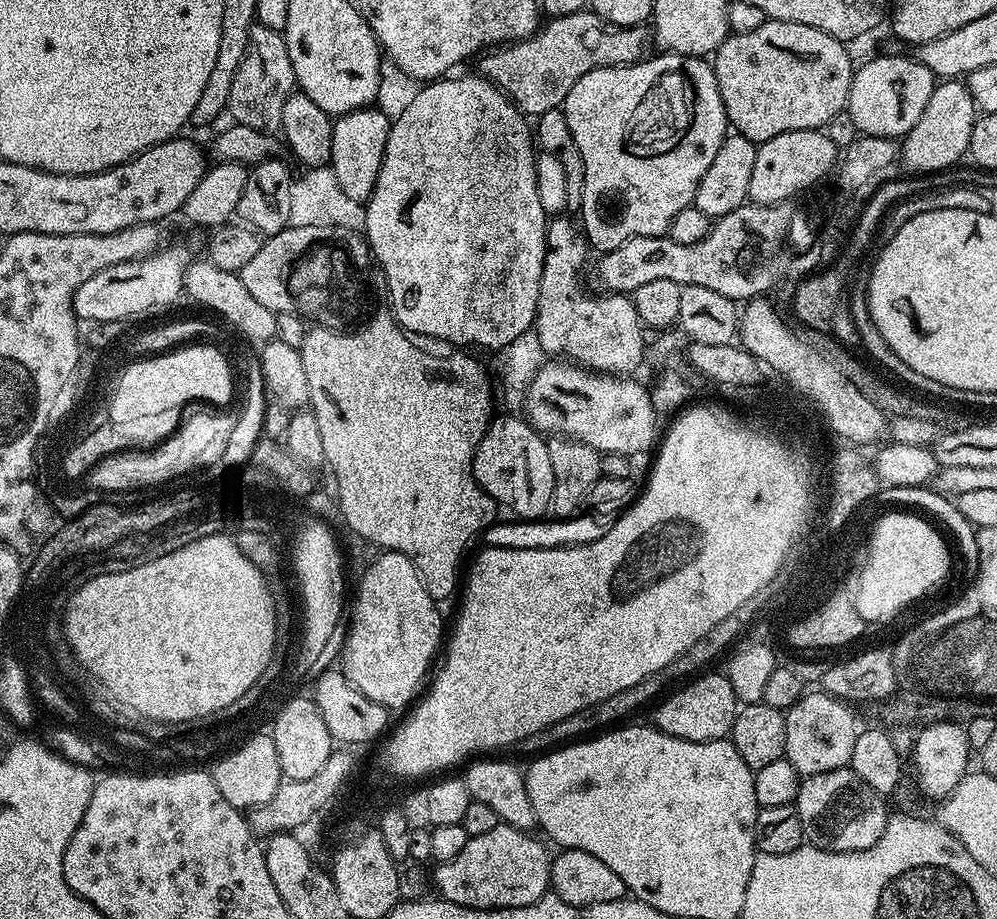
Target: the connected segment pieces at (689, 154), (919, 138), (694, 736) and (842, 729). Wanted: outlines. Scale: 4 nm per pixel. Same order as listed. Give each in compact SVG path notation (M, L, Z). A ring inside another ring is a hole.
M656 55L660 56L653 60L645 58L638 64L590 70L590 74L574 82L574 90L566 94L562 105L566 126L570 126L570 134L574 134L574 142L578 142L578 154L582 154L582 166L586 166L582 206L578 213L579 219L584 219L582 232L589 245L595 251L597 248L600 254L613 252L618 246L630 242L630 238L665 235L676 215L693 207L698 182L702 182L702 174L706 174L710 162L714 162L714 154L718 154L718 146L722 146L725 136L730 132L728 115L718 90L718 78L711 63L699 56ZM673 74L682 78L684 87L692 91L694 118L690 120L688 128L684 129L684 139L662 154L648 152L644 164L628 164L628 156L620 156L620 124L628 124L628 108L636 108L636 98L640 100L645 97L650 81Z
M944 78L930 94L930 102L926 102L926 110L918 122L903 137L898 156L912 174L931 174L951 169L959 165L963 156L969 155L968 147L972 131L976 125L978 113L976 103L968 92L967 83L956 78Z
M716 672L706 675L700 674L689 679L687 681L689 684L685 688L670 694L668 692L656 704L661 703L656 708L656 720L654 720L654 727L657 730L670 734L674 738L682 738L686 742L702 742L703 744L711 740L731 737L734 718L738 711L734 686L729 682L727 675L720 673L719 676Z
M823 690L809 691L786 712L786 750L784 755L804 776L843 768L851 761L858 725L845 701Z

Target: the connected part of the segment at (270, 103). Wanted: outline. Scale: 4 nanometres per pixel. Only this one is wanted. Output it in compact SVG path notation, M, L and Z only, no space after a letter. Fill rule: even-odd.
M255 23L250 30L250 38L248 55L244 57L238 74L234 74L234 84L230 86L226 112L237 124L272 134L282 122L282 106L286 106L286 98L293 95L297 87L294 66L290 62L283 32Z

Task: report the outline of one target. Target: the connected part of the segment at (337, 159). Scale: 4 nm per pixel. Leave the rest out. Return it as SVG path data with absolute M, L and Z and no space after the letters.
M369 106L347 112L345 116L335 117L332 126L331 170L347 196L360 204L372 197L372 191L378 182L378 170L382 170L386 154L386 138L392 129L390 116L378 109L379 107Z

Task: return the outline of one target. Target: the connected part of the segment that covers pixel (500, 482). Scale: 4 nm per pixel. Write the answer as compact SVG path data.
M497 415L476 447L472 473L482 490L501 509L509 508L513 517L539 521L552 507L554 466L550 466L548 440L527 419Z

